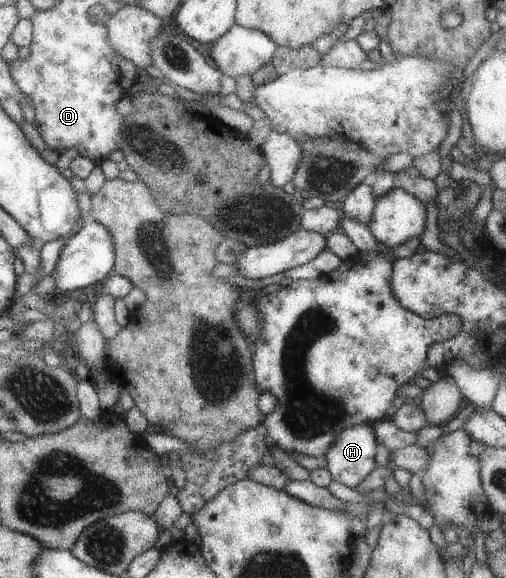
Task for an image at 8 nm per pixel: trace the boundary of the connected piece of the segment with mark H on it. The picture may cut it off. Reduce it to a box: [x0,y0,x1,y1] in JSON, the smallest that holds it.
[324,423,376,488]

